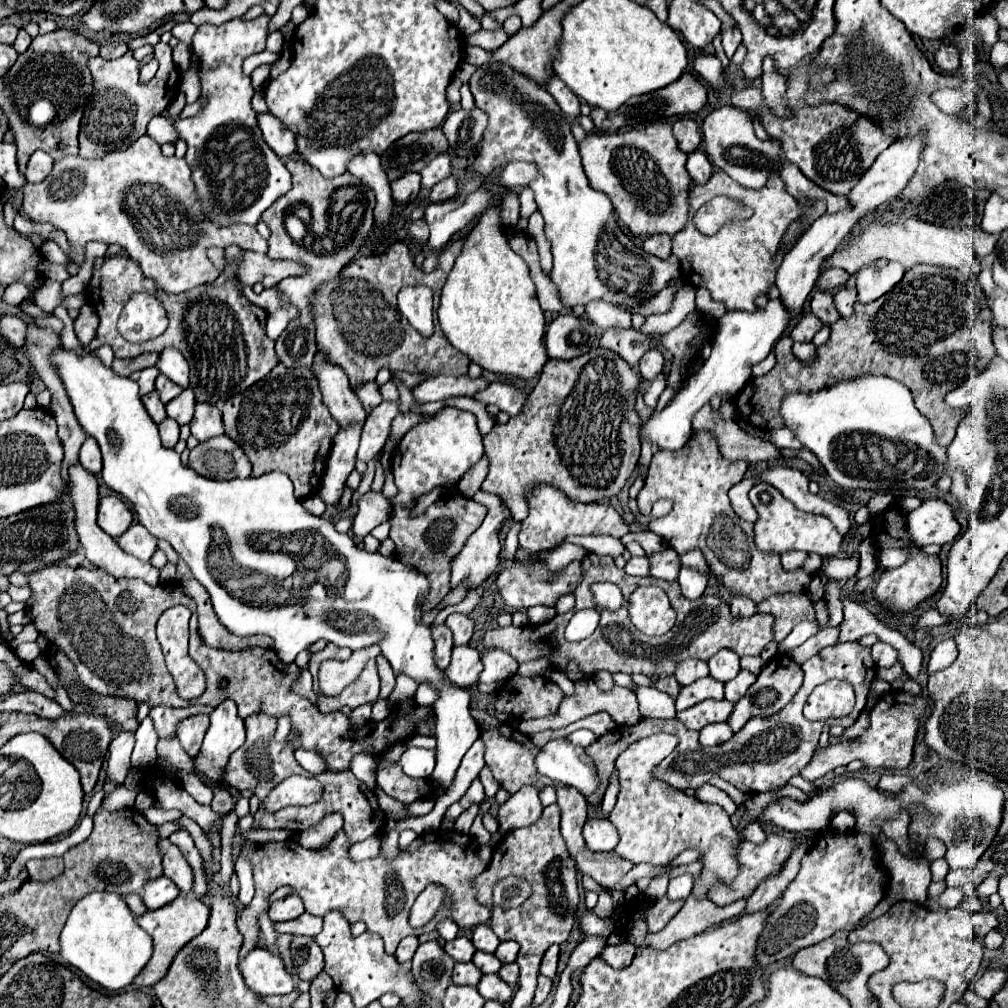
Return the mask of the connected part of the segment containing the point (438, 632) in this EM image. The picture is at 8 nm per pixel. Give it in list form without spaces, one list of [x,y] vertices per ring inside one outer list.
[[[441,624],[441,626],[433,626],[433,640],[435,640],[435,656],[437,656],[437,664],[441,670],[445,670],[449,666],[449,656],[453,650],[453,636],[451,630]]]

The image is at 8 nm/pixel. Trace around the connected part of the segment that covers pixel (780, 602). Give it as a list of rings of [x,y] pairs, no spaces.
[[[787,592],[767,598],[757,608],[763,614],[771,612],[775,616],[775,642],[781,642],[803,620],[817,622],[813,602],[809,600],[809,596],[795,596]]]

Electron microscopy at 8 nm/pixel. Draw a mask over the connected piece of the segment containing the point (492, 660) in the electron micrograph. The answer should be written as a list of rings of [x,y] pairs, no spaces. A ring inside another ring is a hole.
[[[489,650],[481,656],[484,666],[479,676],[478,684],[489,684],[497,679],[507,679],[517,673],[519,664],[516,660],[511,660],[511,656],[499,652],[499,650]]]

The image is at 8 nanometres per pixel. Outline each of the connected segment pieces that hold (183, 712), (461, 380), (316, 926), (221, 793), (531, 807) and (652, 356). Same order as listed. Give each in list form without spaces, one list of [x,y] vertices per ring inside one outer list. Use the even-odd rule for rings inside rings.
[[[155,706],[149,708],[149,718],[155,724],[155,730],[159,734],[159,738],[175,738],[177,736],[177,726],[179,722],[183,722],[189,716],[197,716],[197,714],[211,714],[213,708],[211,706],[187,706],[187,708],[169,708],[169,706]]]
[[[435,376],[421,382],[411,392],[413,392],[415,404],[425,404],[425,402],[443,400],[449,396],[473,396],[477,390],[481,390],[487,384],[489,382],[483,378],[471,380],[469,376]]]
[[[301,914],[299,918],[295,920],[289,920],[285,924],[275,924],[275,930],[279,934],[287,932],[287,934],[303,934],[303,936],[317,936],[323,928],[323,918],[319,916],[311,916],[311,914]]]
[[[221,782],[213,784],[213,802],[211,802],[211,808],[217,814],[225,816],[227,812],[231,812],[235,808],[235,802],[237,802],[237,796],[225,784],[221,784]]]
[[[531,784],[521,786],[521,790],[517,790],[513,796],[509,796],[509,800],[505,804],[501,804],[497,820],[501,824],[501,828],[505,832],[515,830],[515,828],[523,828],[523,826],[531,826],[539,820],[543,812],[543,804],[539,800],[539,790]]]
[[[655,348],[655,350],[649,350],[643,354],[641,362],[639,362],[639,372],[645,380],[653,380],[657,374],[663,372],[663,366],[665,366],[665,358],[663,354]]]

